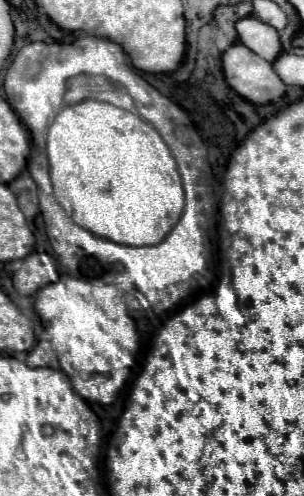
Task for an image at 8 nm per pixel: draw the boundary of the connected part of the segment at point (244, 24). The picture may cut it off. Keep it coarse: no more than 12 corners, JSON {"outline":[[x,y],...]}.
{"outline":[[257,17],[237,21],[239,41],[269,63],[281,53],[279,33]]}

